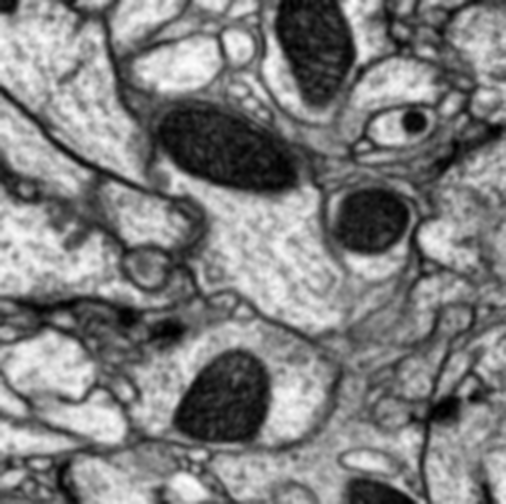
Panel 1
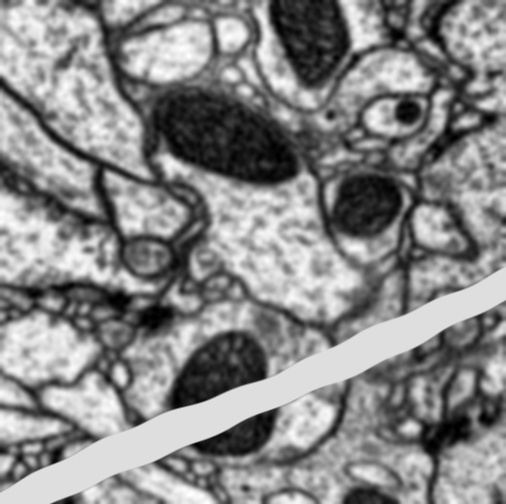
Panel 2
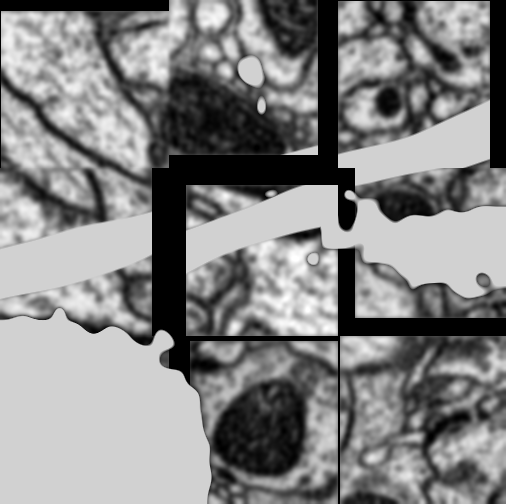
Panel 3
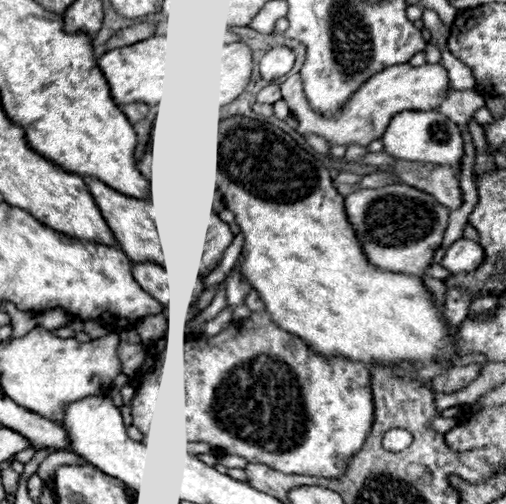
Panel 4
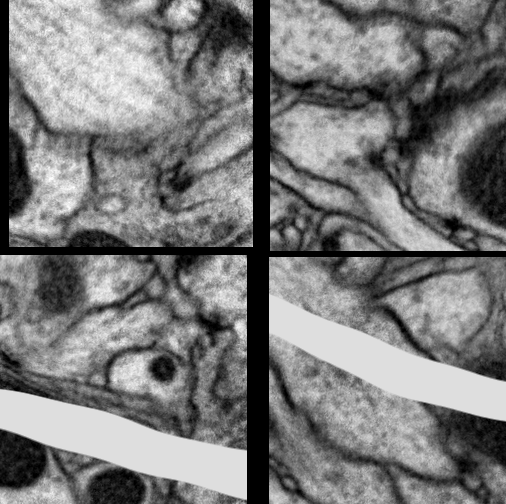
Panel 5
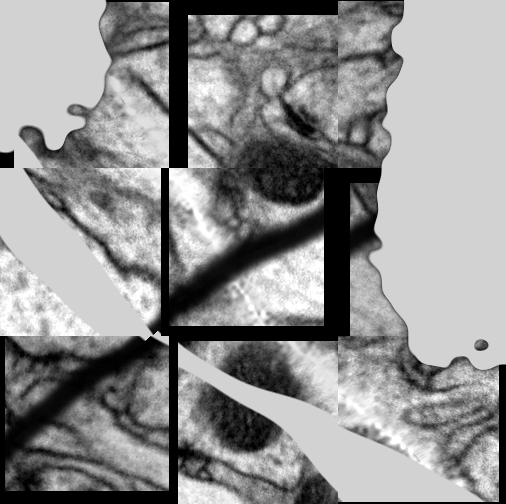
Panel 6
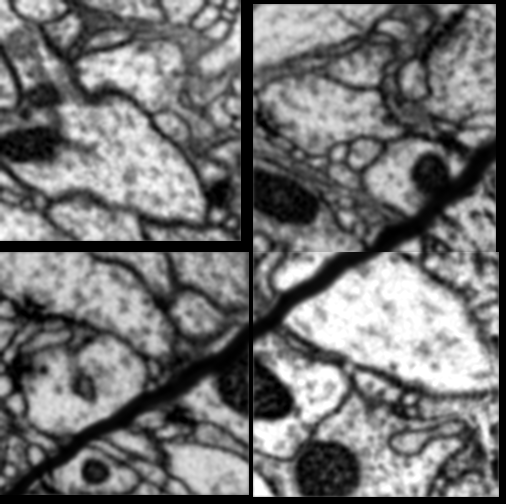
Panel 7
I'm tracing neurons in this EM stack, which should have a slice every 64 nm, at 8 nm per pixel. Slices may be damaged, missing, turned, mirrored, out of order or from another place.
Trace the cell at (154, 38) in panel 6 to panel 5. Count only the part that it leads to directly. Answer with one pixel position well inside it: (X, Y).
(406, 275)

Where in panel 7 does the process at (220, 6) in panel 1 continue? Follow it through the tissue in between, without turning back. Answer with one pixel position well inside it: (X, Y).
(180, 5)

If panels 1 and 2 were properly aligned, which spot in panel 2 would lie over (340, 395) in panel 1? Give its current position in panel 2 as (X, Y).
(346, 407)

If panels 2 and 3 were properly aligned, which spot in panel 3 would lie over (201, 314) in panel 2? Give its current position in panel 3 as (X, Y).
(239, 363)

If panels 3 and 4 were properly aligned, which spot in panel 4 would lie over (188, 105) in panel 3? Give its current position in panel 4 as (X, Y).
(240, 142)

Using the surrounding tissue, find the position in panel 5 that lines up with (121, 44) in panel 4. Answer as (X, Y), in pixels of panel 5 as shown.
(411, 280)

